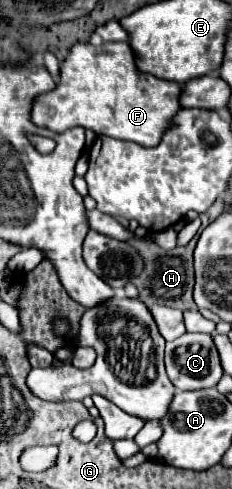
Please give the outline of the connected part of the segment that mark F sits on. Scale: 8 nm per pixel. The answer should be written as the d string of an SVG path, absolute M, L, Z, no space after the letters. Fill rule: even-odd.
M77 43L61 63L61 81L57 89L35 101L31 119L35 125L57 133L83 125L85 129L113 139L155 147L161 143L165 131L171 129L171 121L181 109L181 93L181 83L139 71L129 43L107 43L97 49L91 43Z

